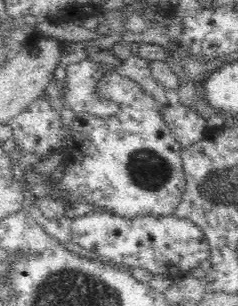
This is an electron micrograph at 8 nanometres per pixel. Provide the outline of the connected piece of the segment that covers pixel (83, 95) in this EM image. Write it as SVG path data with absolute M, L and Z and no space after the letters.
M89 60L79 61L65 67L61 75L67 82L64 93L64 108L75 113L91 113L99 117L111 117L120 113L120 106L102 97L96 90L105 71L96 68Z

